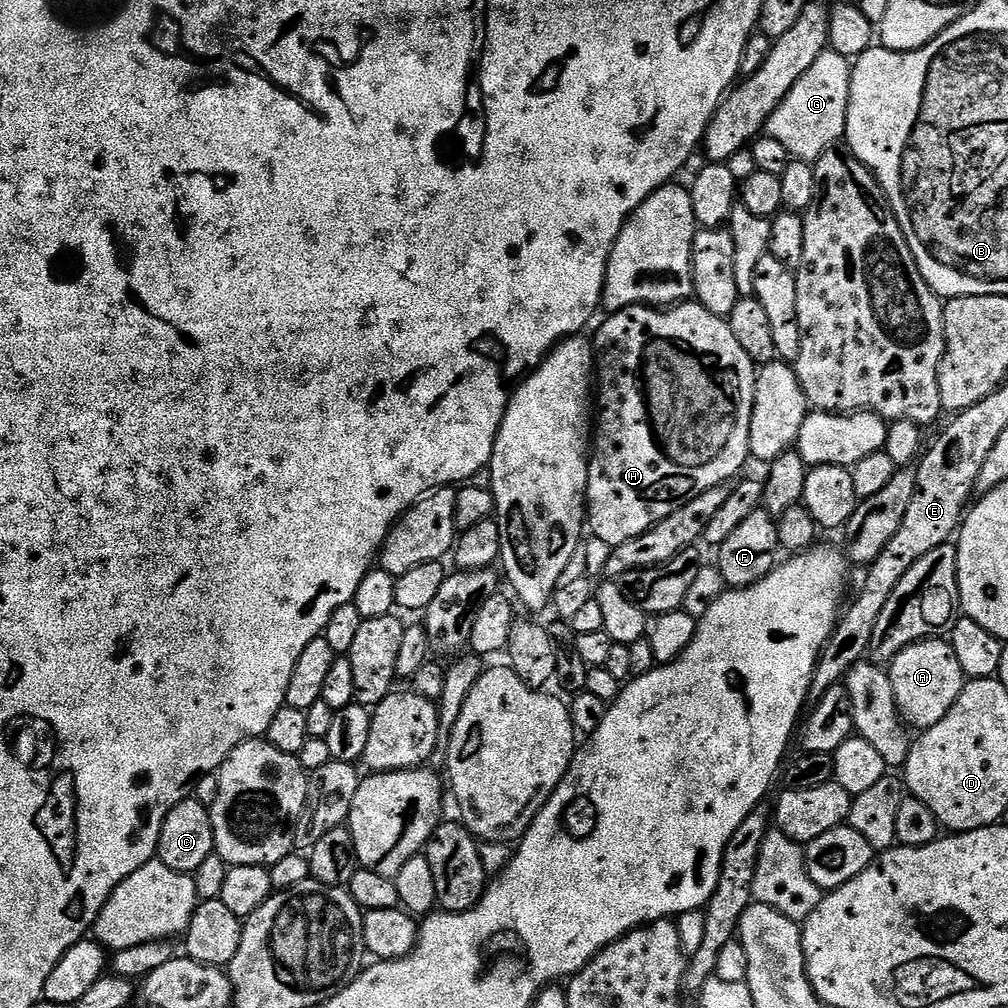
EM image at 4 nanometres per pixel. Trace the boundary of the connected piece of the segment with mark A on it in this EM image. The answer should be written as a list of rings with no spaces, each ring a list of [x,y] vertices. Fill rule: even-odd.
[[[944,638],[919,640],[902,649],[893,658],[887,669],[890,682],[894,686],[894,698],[900,711],[900,719],[905,725],[916,730],[932,728],[958,702],[958,694],[962,694],[966,677],[962,666],[958,666],[958,658],[954,658],[951,643]]]

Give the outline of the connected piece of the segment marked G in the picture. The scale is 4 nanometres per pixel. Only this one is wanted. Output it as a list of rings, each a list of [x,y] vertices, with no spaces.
[[[834,50],[822,53],[772,112],[765,124],[767,135],[781,142],[793,159],[814,162],[843,139],[849,110],[851,65],[849,57]]]

